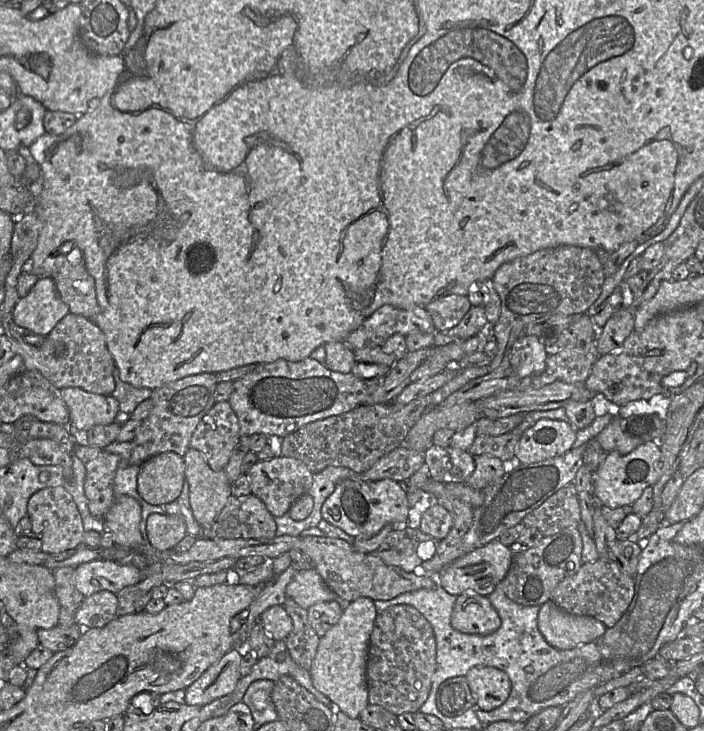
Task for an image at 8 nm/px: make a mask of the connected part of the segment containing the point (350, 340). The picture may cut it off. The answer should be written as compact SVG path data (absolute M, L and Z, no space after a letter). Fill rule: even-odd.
M385 304L350 333L344 343L353 350L382 347L392 335L412 332L435 333L436 329L425 307L410 309Z

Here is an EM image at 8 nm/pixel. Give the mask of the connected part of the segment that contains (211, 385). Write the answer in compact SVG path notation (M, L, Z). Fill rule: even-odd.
M201 373L184 377L154 389L151 395L153 408L131 441L131 465L141 466L149 458L164 452L175 452L184 457L190 448L190 440L201 419L216 404L215 391L218 373Z

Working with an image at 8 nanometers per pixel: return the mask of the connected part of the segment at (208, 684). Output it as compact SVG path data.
M232 648L186 688L185 704L203 707L234 691L242 677L241 659L242 655L238 649Z

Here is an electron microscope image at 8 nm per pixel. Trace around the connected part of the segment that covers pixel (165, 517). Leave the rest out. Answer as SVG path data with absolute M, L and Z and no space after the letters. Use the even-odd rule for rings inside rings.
M152 513L147 520L147 541L157 551L172 550L187 534L186 524L178 515Z

